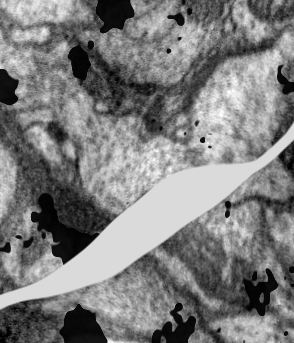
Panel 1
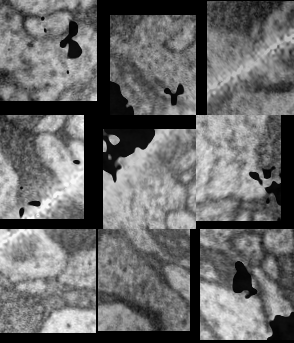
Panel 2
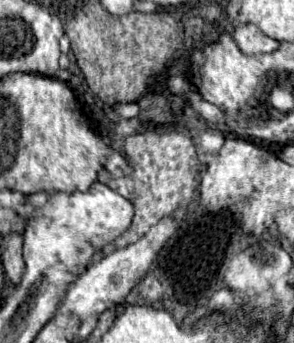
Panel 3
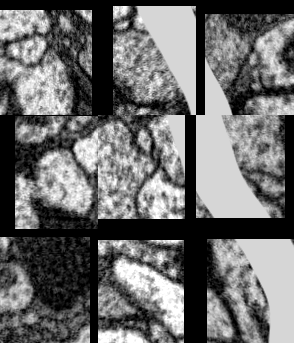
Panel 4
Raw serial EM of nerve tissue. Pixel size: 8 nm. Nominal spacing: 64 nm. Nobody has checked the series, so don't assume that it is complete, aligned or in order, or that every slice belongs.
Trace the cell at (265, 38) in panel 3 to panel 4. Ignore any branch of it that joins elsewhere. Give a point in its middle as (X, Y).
(31, 50)

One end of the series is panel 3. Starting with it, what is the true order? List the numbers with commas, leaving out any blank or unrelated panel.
3, 4, 2, 1

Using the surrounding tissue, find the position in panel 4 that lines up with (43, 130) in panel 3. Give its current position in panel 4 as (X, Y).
(257, 121)

